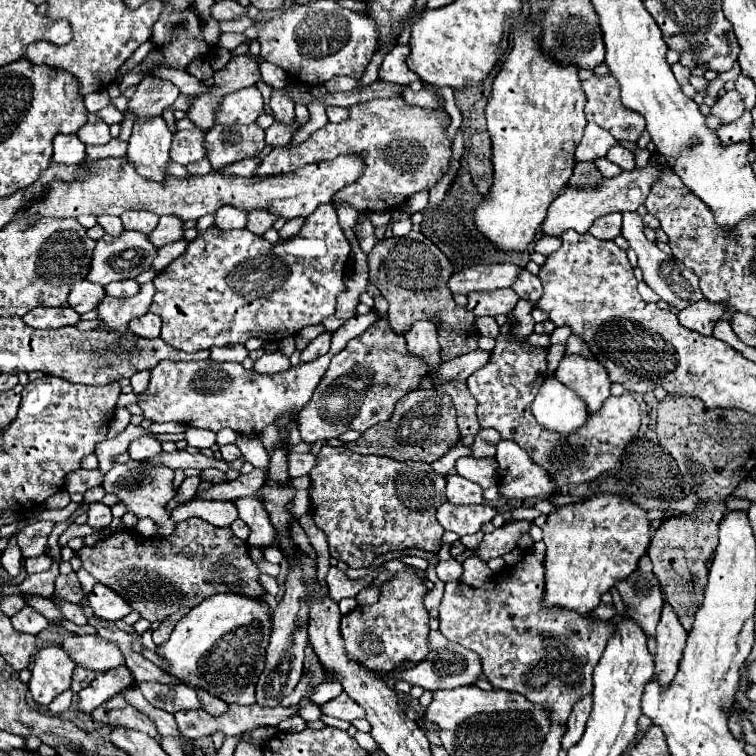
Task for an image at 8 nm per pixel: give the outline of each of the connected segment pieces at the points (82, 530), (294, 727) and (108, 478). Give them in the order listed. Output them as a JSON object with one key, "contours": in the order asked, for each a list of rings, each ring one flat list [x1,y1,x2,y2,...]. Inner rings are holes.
{"contours":[[[73,523,70,527,60,536,59,538,59,547,62,548,67,546,68,541,73,537,85,537,93,534,93,528,89,527,87,523,82,525,77,525]],[[300,716,291,717,289,719,283,720,277,726,279,731,288,732,288,733,296,733,301,732,307,728,306,722]],[[130,459,125,464,113,465,111,471,103,477,101,487,105,493,115,493,119,497,119,503,127,507,127,513,133,513,137,519,151,519,157,525,155,537,171,537,175,531,175,521,171,519,171,511,167,511,167,503,175,497,173,489,173,471,165,466,152,466,140,461]]]}

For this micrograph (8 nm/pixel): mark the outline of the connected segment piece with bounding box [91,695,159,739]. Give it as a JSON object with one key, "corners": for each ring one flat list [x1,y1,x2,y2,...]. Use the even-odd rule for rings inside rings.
{"corners":[[115,695,109,701,105,701,101,707,97,707,91,717,99,723,105,725,123,725,123,727,131,727,137,729,141,733,147,733,149,737,157,739,159,733,155,731,155,725,151,723,151,719,147,719,147,715,143,715,141,711,137,711,135,707,131,707,129,703,125,703,123,695]]}

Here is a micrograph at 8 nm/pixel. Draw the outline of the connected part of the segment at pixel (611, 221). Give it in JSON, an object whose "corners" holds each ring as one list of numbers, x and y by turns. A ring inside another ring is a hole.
{"corners":[[611,213,611,215,599,217,599,219,593,223,591,233,593,233,597,239,613,241,617,235,621,235,621,213]]}

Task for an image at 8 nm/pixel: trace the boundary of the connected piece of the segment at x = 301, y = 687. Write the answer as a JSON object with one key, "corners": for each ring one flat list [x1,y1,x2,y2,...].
{"corners":[[307,673,307,675,301,675,301,683,293,689,291,695,287,695,287,697,281,701,281,705,285,705,285,707,297,705,303,697,309,697,309,695,311,695,311,685,309,685,309,681,311,681,311,675,309,675,309,673]]}

